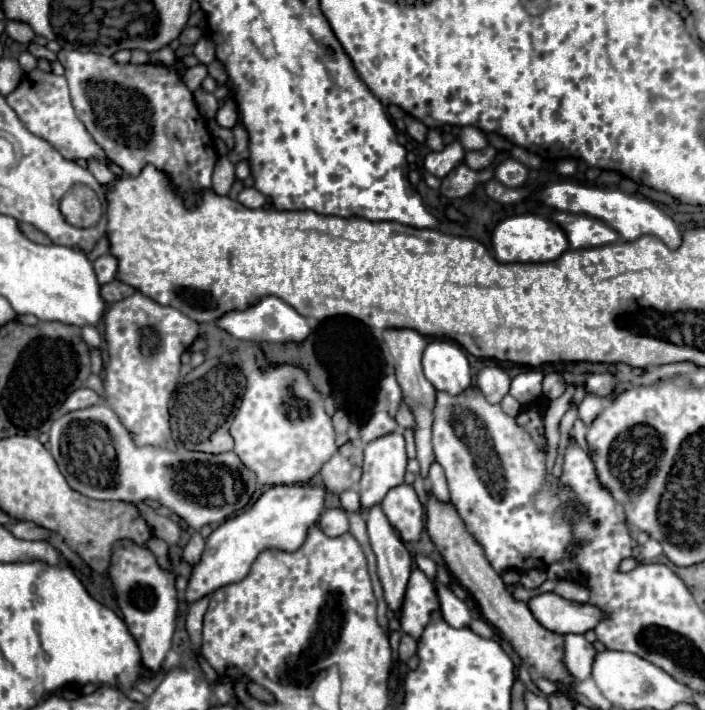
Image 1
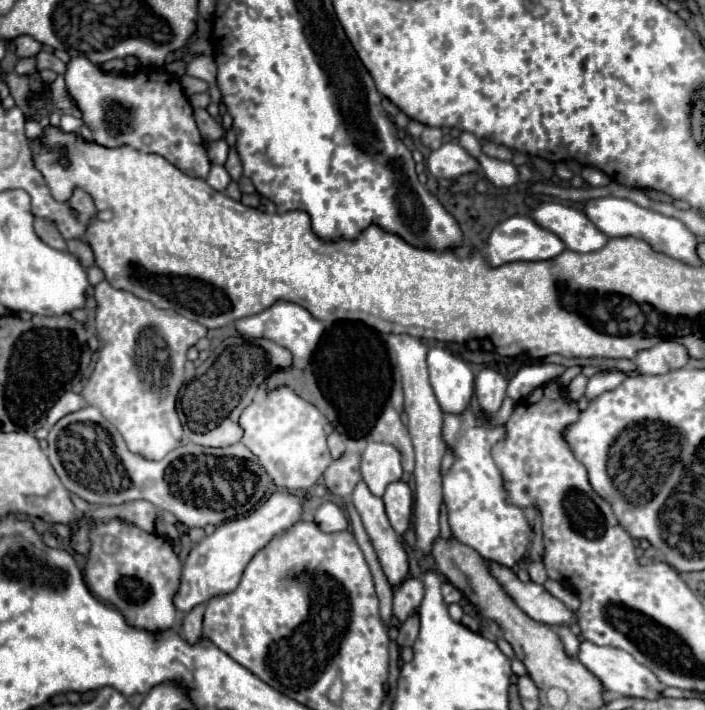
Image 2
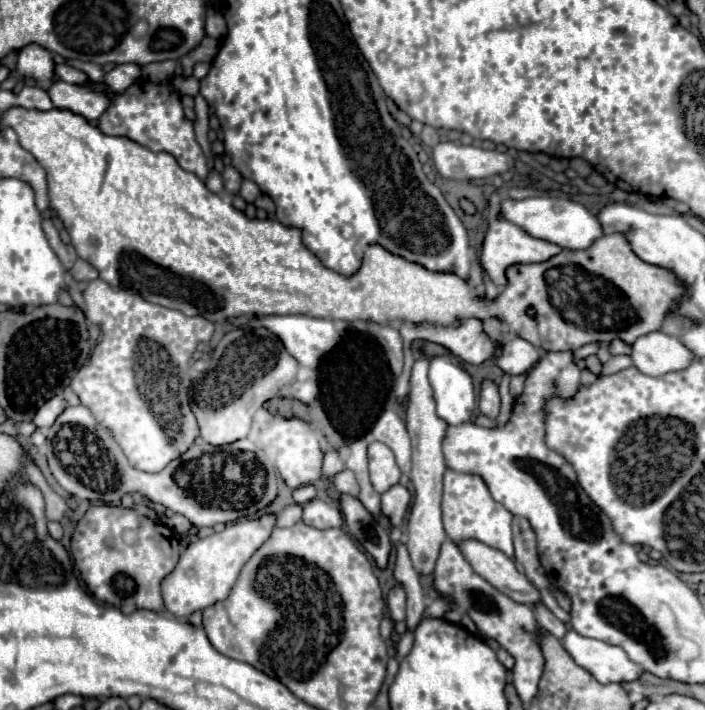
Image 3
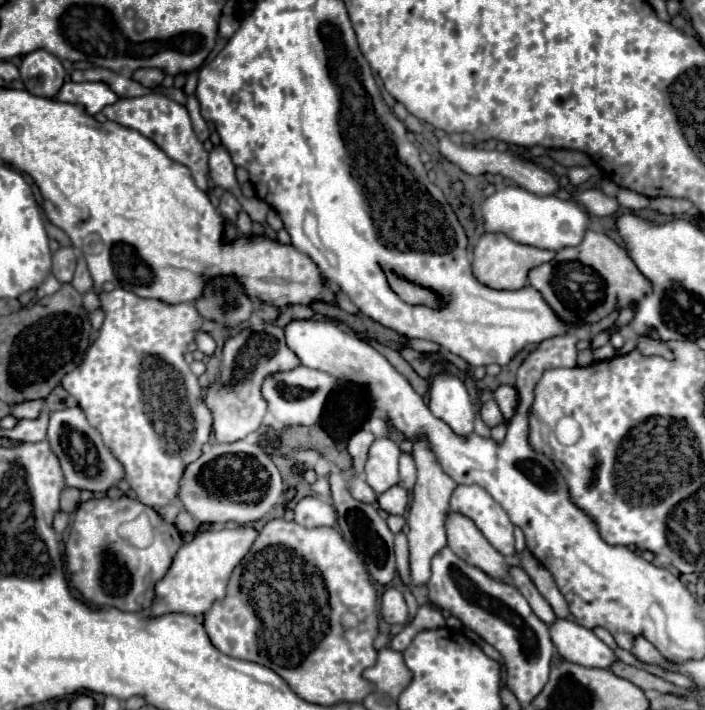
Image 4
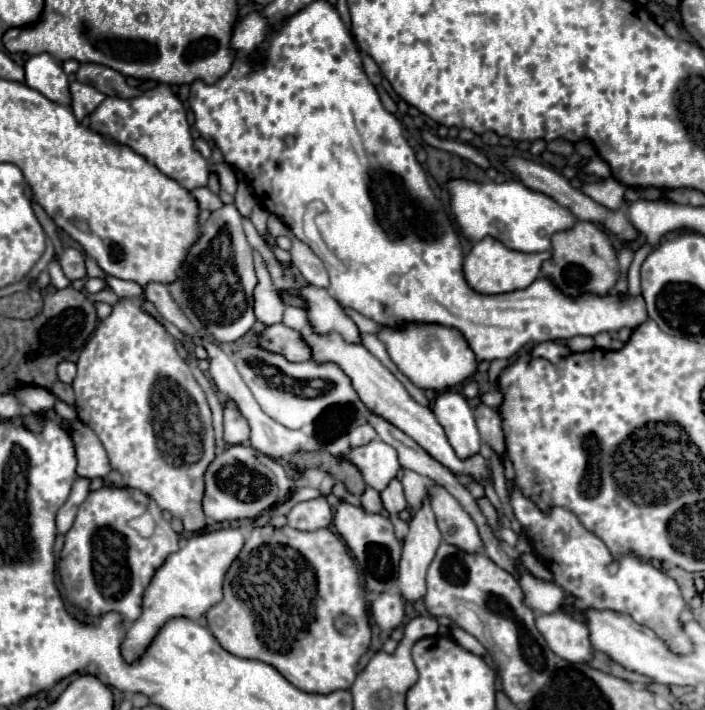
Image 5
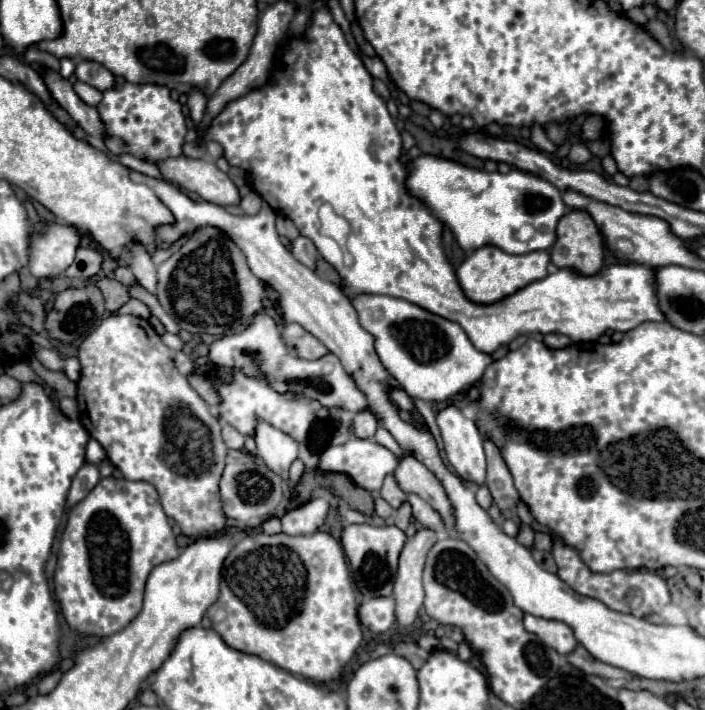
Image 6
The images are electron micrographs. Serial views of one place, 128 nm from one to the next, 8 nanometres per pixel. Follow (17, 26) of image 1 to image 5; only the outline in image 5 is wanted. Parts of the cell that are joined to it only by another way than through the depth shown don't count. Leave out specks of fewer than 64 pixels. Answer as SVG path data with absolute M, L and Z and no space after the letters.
M38 54L32 56L24 64L24 84L32 90L40 92L52 102L70 104L70 92L68 92L68 76L62 70L62 66L50 56L50 54Z

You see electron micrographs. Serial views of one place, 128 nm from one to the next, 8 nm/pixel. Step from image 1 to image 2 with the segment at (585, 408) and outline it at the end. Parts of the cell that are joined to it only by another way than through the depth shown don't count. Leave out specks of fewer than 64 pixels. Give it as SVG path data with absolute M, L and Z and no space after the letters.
M612 372L612 374L596 374L590 378L588 386L586 386L586 398L588 400L594 400L598 398L600 394L608 392L608 390L614 390L616 386L620 386L624 382L626 374L622 372Z

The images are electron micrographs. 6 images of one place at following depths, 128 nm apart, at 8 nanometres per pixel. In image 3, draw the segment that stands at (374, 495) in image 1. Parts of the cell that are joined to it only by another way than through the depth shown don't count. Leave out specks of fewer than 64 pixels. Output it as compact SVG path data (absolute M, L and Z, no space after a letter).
M372 442L368 446L368 460L370 460L370 482L376 488L376 492L382 494L400 480L400 468L396 464L394 452L386 444Z

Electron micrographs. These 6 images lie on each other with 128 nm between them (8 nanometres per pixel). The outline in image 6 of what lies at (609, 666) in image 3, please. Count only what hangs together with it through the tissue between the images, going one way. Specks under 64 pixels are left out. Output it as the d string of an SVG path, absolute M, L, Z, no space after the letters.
M532 614L524 616L524 628L536 636L540 636L540 640L544 640L544 644L548 644L550 648L554 648L556 652L568 656L576 650L578 640L572 632L572 628L564 622L558 620L546 620L546 618L536 618Z

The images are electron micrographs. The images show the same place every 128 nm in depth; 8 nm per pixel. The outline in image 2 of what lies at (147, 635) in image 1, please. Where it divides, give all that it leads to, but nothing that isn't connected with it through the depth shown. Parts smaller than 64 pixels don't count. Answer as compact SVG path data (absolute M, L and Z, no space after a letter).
M118 520L98 522L90 532L92 550L88 554L88 566L86 566L86 582L90 590L100 596L102 600L114 604L126 622L134 628L146 630L146 632L166 632L174 626L176 620L176 606L174 596L180 586L180 560L172 550L172 544L156 534L148 534L136 526L124 526Z

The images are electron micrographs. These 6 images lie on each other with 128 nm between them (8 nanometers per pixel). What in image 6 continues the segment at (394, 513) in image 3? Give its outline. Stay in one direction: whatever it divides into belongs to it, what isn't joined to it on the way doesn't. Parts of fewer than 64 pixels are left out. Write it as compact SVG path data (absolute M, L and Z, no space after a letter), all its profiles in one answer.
M388 476L388 478L384 480L384 486L382 486L380 494L382 494L382 498L392 506L392 510L398 510L398 508L406 502L406 492L398 486L398 482L396 482L394 476Z

